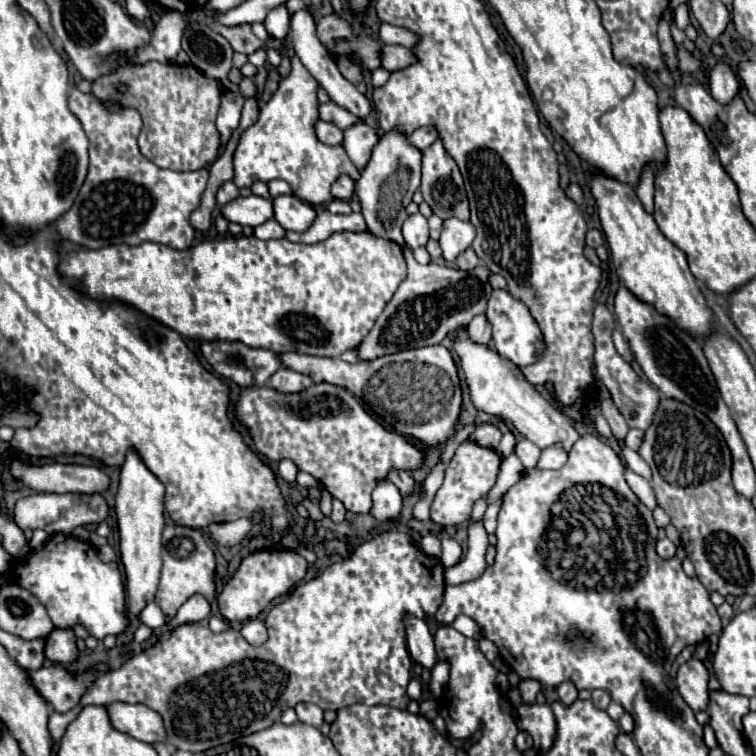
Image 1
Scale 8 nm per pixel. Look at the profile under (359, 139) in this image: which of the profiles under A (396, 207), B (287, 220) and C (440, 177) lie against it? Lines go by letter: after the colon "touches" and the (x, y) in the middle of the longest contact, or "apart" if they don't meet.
A: touches (371, 152)
B: apart
C: apart

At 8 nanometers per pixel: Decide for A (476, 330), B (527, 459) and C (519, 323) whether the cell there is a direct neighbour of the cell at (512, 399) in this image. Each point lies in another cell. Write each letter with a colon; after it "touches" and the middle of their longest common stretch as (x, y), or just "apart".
A: touches (473, 341)
B: touches (531, 442)
C: touches (503, 357)

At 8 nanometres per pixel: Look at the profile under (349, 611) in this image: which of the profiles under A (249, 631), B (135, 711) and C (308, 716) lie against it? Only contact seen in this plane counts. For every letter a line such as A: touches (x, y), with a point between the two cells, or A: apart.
A: touches (252, 644)
B: touches (149, 708)
C: touches (313, 704)

